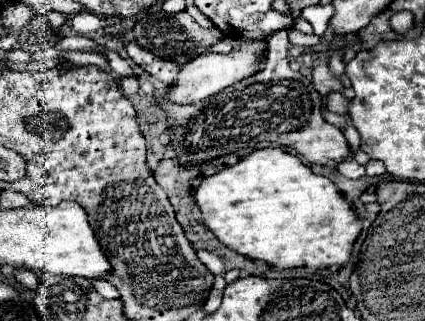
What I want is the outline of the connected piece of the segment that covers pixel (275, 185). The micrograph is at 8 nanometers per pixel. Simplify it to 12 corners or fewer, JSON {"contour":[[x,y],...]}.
{"contour":[[284,149],[202,177],[204,225],[278,269],[344,267],[362,221]]}

